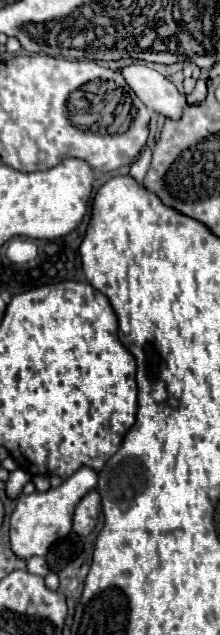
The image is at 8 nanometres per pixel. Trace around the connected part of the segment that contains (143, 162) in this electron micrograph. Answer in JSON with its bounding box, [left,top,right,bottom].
[129,148,151,182]

